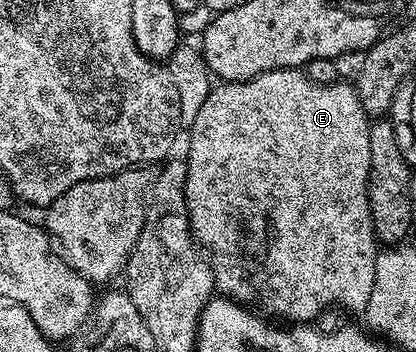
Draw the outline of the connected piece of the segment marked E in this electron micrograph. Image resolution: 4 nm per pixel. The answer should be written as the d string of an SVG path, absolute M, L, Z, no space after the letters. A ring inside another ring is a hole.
M298 69L269 71L239 83L222 81L211 89L207 100L200 108L200 113L196 116L196 121L188 129L190 148L187 149L186 155L184 154L186 204L190 229L194 233L195 240L208 252L210 265L214 268L214 286L225 298L234 299L243 305L253 305L259 312L282 321L314 321L321 311L326 311L329 307L343 307L346 311L358 311L358 313L365 312L368 299L372 294L376 259L380 250L380 244L374 233L368 197L370 125L371 120L360 105L360 97L349 82L339 81L320 85L312 82Z

